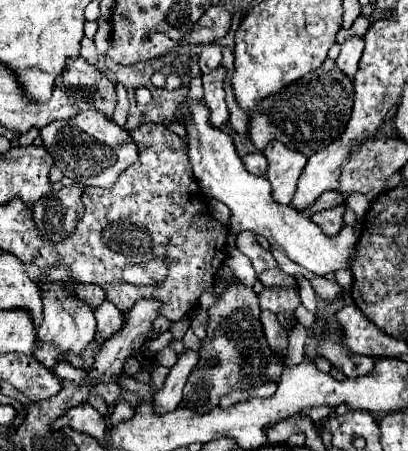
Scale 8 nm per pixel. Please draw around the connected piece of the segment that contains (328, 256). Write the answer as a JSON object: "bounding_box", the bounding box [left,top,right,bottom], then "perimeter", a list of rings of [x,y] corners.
{"bounding_box":[184,101,358,277],"perimeter":[[[202,101],[188,105],[186,111],[188,111],[188,115],[184,119],[184,125],[188,131],[188,157],[192,163],[194,177],[208,197],[218,199],[224,205],[228,205],[228,209],[232,211],[230,227],[234,229],[234,233],[252,231],[256,235],[262,235],[264,239],[268,239],[268,243],[274,249],[286,253],[294,263],[298,263],[300,267],[308,269],[314,275],[320,275],[320,277],[326,277],[328,273],[336,273],[340,269],[350,267],[348,263],[350,263],[350,259],[356,251],[354,247],[358,243],[358,231],[356,231],[358,219],[350,207],[346,209],[344,225],[342,225],[340,233],[334,237],[324,235],[320,231],[320,227],[316,223],[312,223],[312,219],[304,217],[302,213],[294,211],[288,205],[278,205],[272,199],[272,189],[270,189],[268,179],[256,177],[246,171],[242,159],[236,155],[232,137],[220,129],[214,129],[208,123],[210,113]]]}

